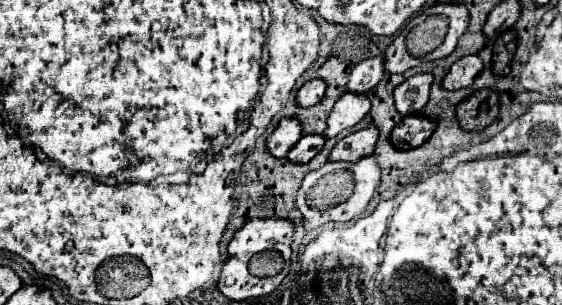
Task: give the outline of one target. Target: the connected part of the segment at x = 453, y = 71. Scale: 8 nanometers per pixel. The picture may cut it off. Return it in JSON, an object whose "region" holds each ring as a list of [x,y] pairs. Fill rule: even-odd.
{"region":[[[478,54],[464,56],[458,62],[454,62],[452,68],[448,70],[444,78],[444,88],[458,90],[458,88],[470,86],[480,72],[482,72],[482,58]]]}

